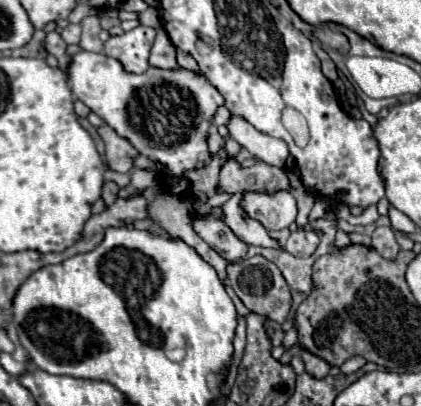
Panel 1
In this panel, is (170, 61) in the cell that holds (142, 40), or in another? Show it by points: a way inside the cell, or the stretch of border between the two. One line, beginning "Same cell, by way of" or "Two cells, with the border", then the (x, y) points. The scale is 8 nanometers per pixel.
Two cells, with the border (149, 66), (150, 51), (152, 50), (152, 45), (154, 44), (157, 35), (156, 28)

